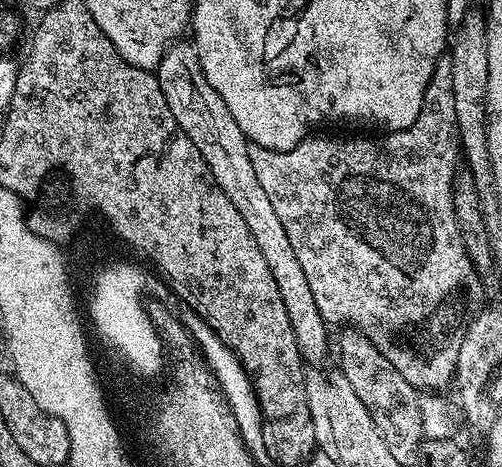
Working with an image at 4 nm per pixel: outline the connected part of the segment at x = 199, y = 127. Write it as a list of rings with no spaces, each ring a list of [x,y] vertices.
[[[183,43],[172,44],[161,58],[157,69],[161,94],[165,94],[165,102],[169,102],[169,110],[173,110],[173,118],[177,118],[181,130],[189,134],[189,142],[201,150],[201,158],[205,158],[205,166],[209,166],[225,198],[229,198],[229,202],[237,206],[237,214],[245,218],[261,254],[265,254],[273,282],[277,282],[277,290],[281,290],[281,302],[285,302],[285,311],[289,314],[299,353],[304,361],[323,362],[327,356],[329,325],[321,318],[321,310],[317,308],[313,290],[309,288],[309,278],[305,278],[305,270],[301,270],[301,262],[297,262],[297,254],[293,254],[293,245],[289,243],[289,234],[285,234],[285,226],[281,226],[281,218],[277,218],[261,182],[257,182],[253,162],[249,162],[247,135],[241,126],[237,126],[237,118],[229,114],[229,106],[221,102],[221,94],[209,86],[209,78],[205,78],[205,70],[194,43]]]

